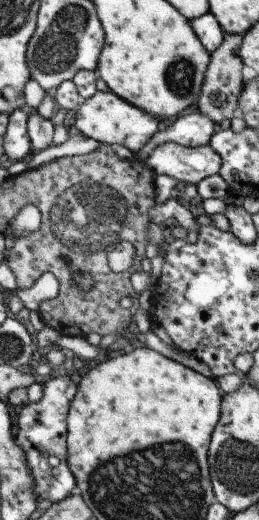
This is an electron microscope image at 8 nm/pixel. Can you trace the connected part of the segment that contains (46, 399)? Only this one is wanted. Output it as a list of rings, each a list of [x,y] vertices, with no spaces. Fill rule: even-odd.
[[[54,375],[54,378],[42,385],[41,400],[23,407],[18,416],[16,439],[27,453],[36,480],[36,491],[41,499],[55,503],[70,497],[73,488],[78,486],[78,481],[70,467],[68,448],[68,416],[78,385],[73,382],[71,376]]]

